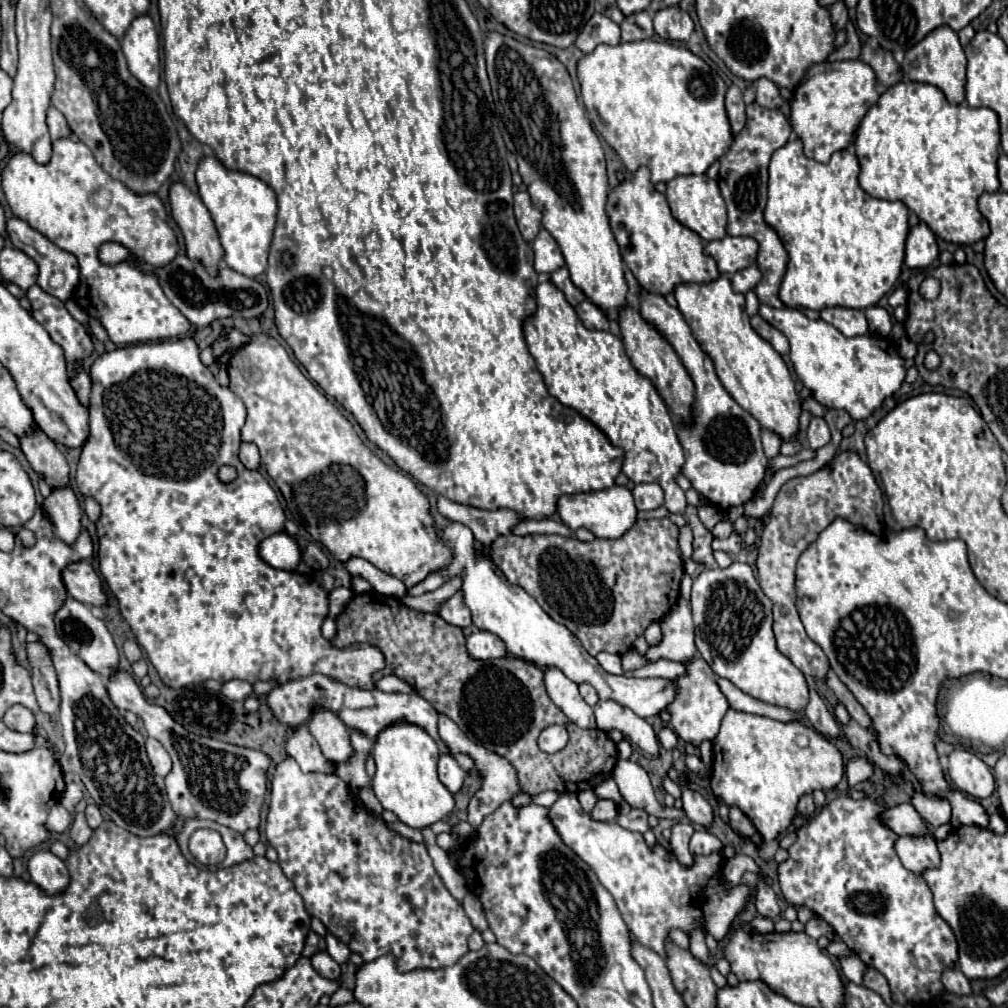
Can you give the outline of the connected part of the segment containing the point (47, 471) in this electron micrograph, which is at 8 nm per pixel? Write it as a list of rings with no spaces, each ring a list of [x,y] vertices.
[[[35,427],[31,433],[25,433],[23,437],[19,437],[19,443],[31,467],[37,473],[43,473],[45,481],[51,487],[61,487],[69,483],[69,465],[63,453],[41,429]]]

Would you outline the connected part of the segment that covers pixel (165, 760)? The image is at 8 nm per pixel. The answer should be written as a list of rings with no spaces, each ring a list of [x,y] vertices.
[[[151,737],[147,739],[145,747],[147,747],[147,755],[149,755],[149,761],[151,761],[155,773],[161,775],[161,777],[167,777],[171,773],[171,757],[169,757],[169,753],[163,749],[163,745],[159,741],[155,741]]]

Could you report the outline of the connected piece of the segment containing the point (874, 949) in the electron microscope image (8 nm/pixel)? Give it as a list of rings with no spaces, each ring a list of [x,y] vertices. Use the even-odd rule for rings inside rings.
[[[849,795],[833,799],[807,825],[797,829],[797,839],[789,847],[789,859],[779,865],[779,885],[783,897],[793,907],[809,907],[817,917],[835,929],[843,943],[853,949],[865,965],[875,967],[887,977],[891,999],[895,1003],[933,1007],[945,995],[941,975],[947,969],[955,969],[959,945],[947,921],[939,917],[929,885],[921,875],[915,875],[901,865],[895,853],[897,835],[891,833],[883,821],[879,821],[883,809],[887,807],[873,799],[855,801]]]

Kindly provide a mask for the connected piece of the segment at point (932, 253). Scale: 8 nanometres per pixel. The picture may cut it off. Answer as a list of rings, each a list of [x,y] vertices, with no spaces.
[[[921,221],[911,227],[905,249],[905,263],[911,269],[925,269],[939,257],[939,247],[933,231]]]

